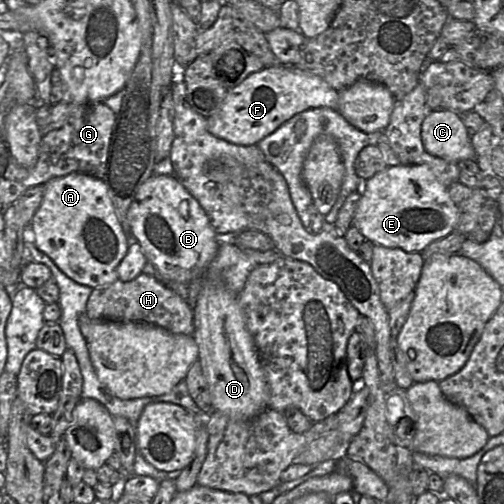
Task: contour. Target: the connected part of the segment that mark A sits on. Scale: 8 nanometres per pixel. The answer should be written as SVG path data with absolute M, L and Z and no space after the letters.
M72 172L49 180L44 184L43 200L30 226L24 228L24 242L30 233L36 247L76 283L94 289L118 279L116 268L127 253L129 238L116 216L102 179Z

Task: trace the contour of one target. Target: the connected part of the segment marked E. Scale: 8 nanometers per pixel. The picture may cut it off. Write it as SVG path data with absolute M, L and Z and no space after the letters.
M398 164L387 166L364 181L364 191L352 219L355 226L374 244L398 247L406 252L422 252L431 242L455 231L459 212L452 201L448 187L441 183L427 165Z

